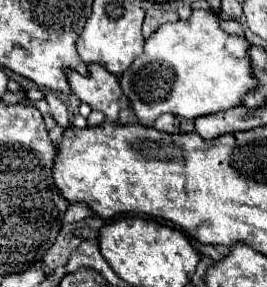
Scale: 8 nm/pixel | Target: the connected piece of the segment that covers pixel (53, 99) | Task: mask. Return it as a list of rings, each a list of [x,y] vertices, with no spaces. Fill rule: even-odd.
[[[45,92],[45,100],[51,108],[51,116],[55,118],[55,122],[65,130],[69,126],[69,118],[67,118],[67,106],[61,98],[57,98],[53,92]]]

